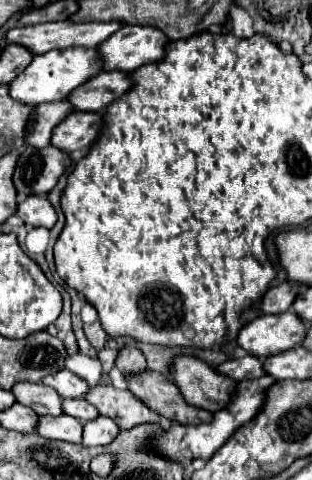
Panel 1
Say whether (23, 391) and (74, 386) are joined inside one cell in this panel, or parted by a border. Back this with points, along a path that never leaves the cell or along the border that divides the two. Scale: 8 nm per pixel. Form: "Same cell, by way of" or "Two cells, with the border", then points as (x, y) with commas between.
Two cells, with the border (42, 382), (45, 385), (48, 385), (49, 387), (53, 387), (53, 389), (57, 391), (57, 393), (61, 395), (61, 397), (64, 400)

